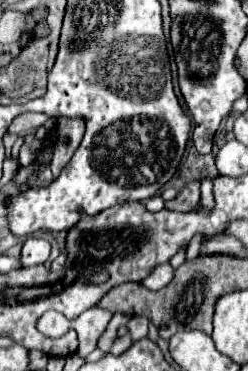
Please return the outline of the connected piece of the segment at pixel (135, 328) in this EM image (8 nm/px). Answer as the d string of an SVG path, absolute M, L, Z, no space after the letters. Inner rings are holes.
M132 316L127 323L128 333L132 340L141 340L147 336L147 324L149 320L145 316Z

